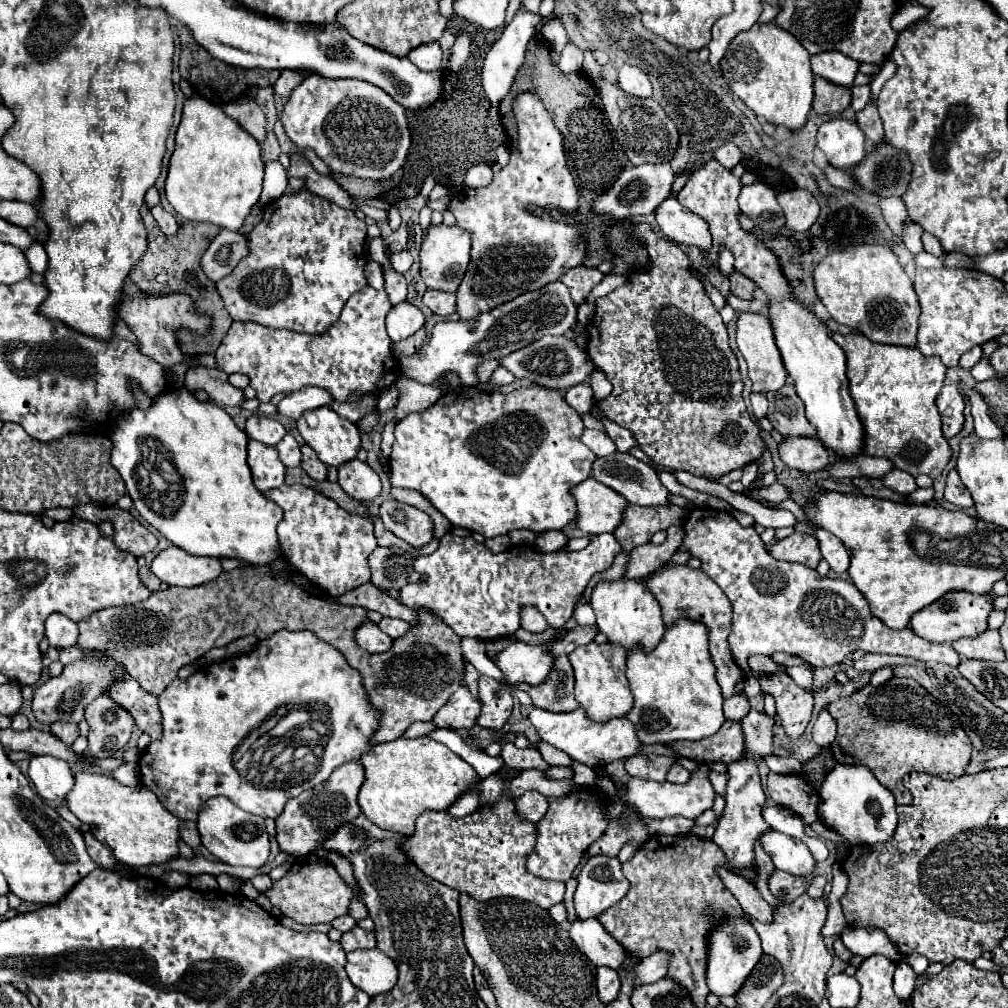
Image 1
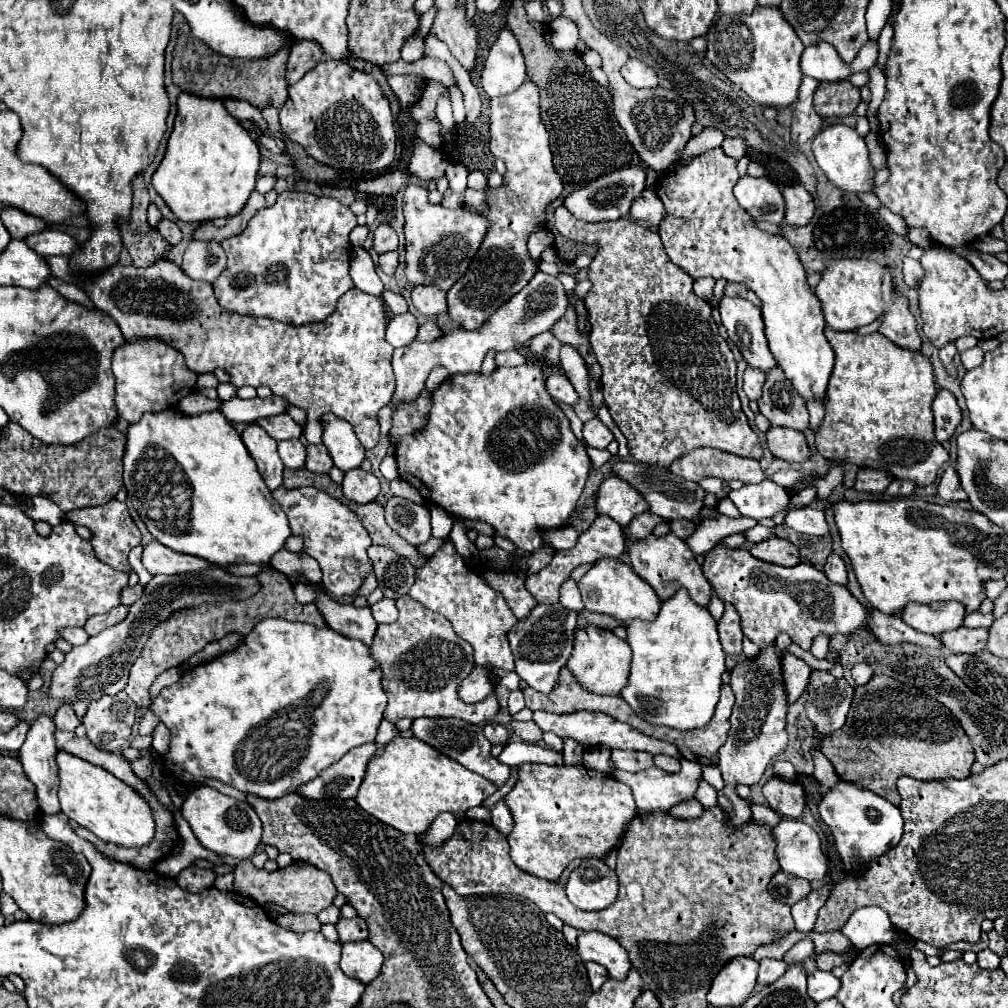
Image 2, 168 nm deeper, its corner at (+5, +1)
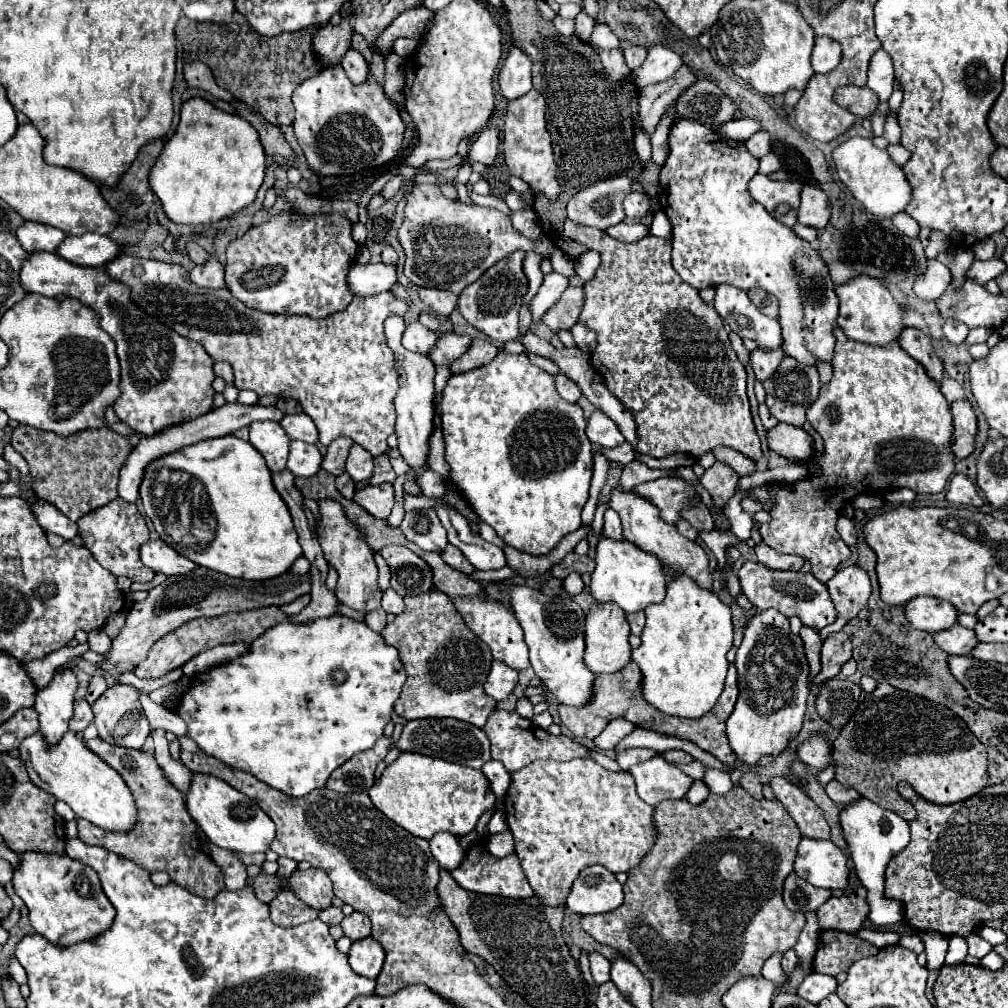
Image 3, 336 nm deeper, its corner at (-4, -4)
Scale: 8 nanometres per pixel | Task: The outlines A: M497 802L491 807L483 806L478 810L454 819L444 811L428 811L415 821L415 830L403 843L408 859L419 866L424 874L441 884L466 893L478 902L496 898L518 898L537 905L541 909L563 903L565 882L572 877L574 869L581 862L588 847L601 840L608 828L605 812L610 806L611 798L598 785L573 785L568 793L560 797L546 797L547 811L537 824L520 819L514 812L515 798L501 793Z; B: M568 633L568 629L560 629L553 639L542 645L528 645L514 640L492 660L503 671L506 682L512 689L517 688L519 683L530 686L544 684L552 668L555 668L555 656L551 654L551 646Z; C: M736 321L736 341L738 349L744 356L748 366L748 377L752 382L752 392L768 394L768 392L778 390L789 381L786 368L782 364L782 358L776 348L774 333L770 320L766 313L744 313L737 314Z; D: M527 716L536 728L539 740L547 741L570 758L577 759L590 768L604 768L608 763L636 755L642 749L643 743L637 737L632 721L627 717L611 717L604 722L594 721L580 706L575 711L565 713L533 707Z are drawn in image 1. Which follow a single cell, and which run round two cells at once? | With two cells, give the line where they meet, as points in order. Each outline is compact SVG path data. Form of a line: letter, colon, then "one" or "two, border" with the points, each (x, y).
A: two, border (536, 824), (534, 844), (527, 853), (525, 867), (542, 878), (564, 882)
B: one
C: one
D: one

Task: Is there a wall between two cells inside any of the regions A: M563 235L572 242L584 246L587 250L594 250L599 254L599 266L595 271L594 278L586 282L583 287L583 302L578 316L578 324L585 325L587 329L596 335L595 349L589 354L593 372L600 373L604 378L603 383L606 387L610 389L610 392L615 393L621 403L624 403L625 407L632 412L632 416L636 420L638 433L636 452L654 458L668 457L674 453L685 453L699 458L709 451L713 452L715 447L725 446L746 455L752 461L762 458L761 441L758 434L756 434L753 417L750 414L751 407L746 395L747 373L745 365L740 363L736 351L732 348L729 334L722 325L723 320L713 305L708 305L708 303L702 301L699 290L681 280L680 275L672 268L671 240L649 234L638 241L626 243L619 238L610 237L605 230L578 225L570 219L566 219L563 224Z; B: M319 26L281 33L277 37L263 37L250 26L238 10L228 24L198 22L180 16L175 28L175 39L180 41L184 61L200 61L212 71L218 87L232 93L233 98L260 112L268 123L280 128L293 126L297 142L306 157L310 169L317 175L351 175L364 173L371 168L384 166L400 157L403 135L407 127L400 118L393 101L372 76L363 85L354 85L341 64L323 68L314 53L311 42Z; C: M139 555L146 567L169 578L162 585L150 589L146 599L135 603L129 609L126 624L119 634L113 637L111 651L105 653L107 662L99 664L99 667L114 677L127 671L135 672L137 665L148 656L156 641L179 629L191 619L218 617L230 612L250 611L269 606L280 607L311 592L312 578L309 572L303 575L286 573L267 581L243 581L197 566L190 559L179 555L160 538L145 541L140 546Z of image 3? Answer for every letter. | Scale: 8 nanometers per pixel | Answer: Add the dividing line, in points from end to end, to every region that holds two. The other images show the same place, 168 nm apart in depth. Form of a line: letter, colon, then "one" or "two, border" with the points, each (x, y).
A: one
B: two, border (323, 69), (306, 78), (292, 92), (290, 98), (294, 109), (293, 125)
C: two, border (197, 566), (189, 572), (169, 576)

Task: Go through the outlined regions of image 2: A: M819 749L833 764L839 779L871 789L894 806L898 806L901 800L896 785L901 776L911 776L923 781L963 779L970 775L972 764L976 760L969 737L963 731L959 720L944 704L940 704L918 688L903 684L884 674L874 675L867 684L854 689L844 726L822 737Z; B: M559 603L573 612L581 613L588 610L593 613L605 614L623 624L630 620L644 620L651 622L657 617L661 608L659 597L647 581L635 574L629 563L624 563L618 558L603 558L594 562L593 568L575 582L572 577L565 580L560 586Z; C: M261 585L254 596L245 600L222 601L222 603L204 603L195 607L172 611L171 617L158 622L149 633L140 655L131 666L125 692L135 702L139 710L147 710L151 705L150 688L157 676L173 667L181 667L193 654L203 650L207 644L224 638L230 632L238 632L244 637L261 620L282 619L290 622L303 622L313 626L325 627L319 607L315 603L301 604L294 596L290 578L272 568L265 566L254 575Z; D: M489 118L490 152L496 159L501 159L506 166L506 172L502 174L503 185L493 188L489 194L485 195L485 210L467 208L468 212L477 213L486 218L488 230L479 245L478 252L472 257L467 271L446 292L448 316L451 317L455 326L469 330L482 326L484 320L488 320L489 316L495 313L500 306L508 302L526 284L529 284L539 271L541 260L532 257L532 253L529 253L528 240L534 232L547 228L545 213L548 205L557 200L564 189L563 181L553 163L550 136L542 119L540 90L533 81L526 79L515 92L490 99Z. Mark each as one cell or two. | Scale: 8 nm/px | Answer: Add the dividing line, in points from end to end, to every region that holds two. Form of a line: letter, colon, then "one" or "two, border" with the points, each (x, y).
A: one
B: two, border (577, 582), (581, 596), (584, 609)
C: one
D: one

